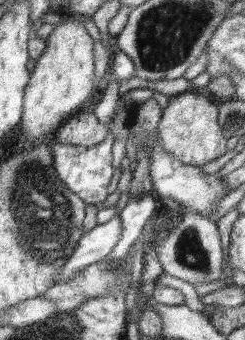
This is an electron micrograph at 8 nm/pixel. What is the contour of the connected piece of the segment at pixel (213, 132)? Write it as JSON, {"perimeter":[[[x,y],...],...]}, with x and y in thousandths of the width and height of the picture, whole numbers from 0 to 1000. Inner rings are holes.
{"perimeter":[[[812,265],[755,271],[686,294],[673,332],[641,374],[653,429],[710,456],[747,485],[824,494],[837,479],[878,474],[886,462],[927,450],[931,400],[914,394],[890,362],[890,321],[865,294],[820,279]]]}

